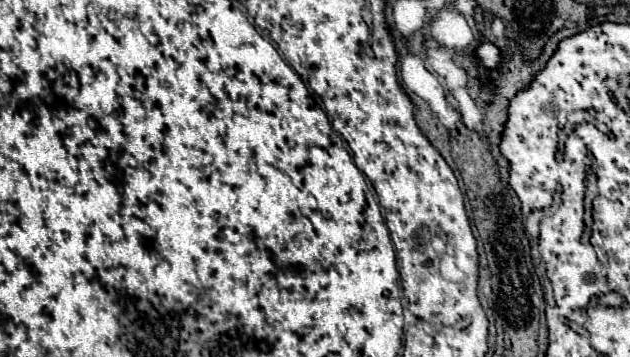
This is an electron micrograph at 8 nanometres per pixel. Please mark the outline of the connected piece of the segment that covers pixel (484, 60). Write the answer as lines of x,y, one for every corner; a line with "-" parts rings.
481,40
481,42
477,44
473,56
477,58
477,62
479,62
487,72
497,70
497,68
501,66
501,62
503,62
501,50
499,50
493,42
489,42
489,40

